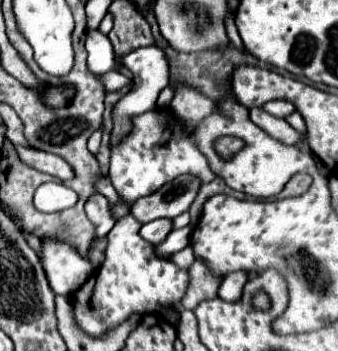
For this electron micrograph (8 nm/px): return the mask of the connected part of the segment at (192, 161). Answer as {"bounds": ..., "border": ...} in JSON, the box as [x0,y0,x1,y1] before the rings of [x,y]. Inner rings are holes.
{"bounds":[110,109,216,219],"border":[[[154,109],[136,117],[132,133],[118,147],[112,149],[110,179],[120,201],[110,205],[110,215],[114,219],[128,215],[130,203],[158,191],[162,185],[174,181],[178,175],[194,175],[202,183],[210,183],[216,177],[210,171],[206,157],[192,145],[190,135],[182,131],[180,121],[172,115],[170,109]]]}

